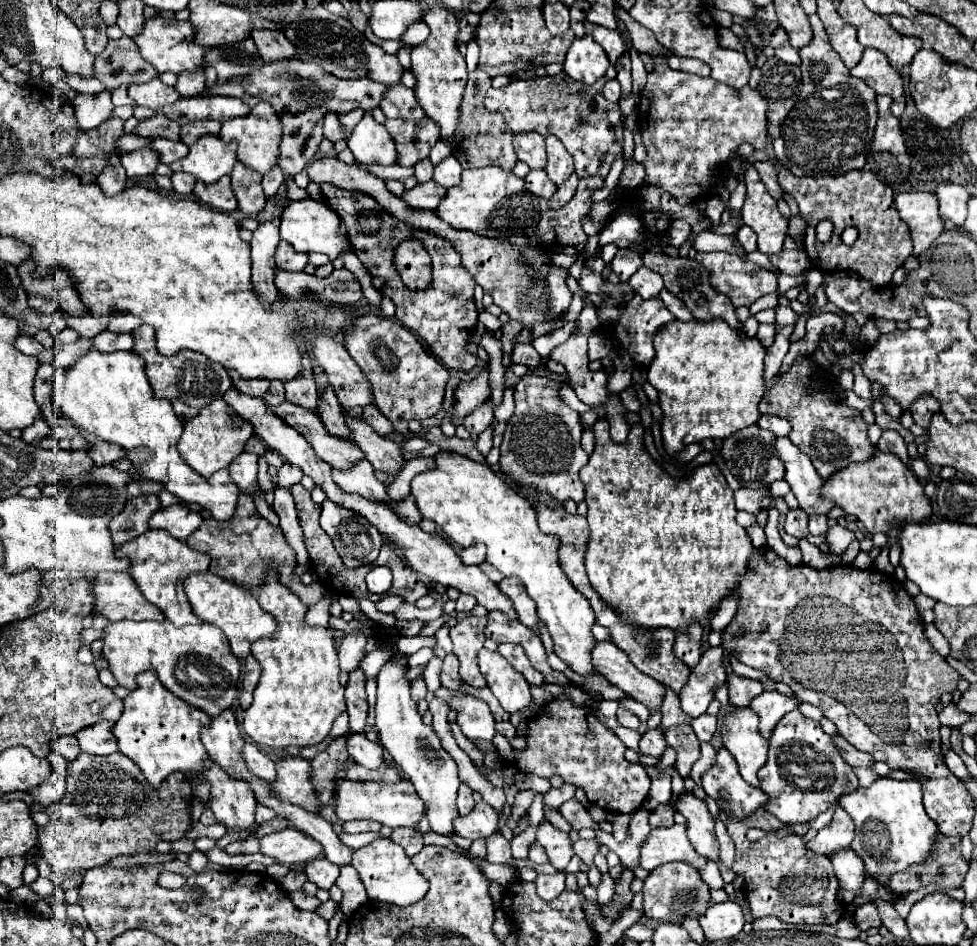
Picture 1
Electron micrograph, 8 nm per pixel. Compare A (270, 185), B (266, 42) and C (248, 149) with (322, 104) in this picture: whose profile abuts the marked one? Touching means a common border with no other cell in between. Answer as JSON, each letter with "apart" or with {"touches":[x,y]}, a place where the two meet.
{"A":{"touches":[281,169]},"B":{"touches":[280,59]},"C":{"touches":[281,127]}}

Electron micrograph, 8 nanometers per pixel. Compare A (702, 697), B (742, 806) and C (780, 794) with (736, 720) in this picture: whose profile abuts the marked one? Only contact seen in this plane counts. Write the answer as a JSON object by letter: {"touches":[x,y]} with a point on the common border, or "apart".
{"A":"apart","B":{"touches":[738,768]},"C":{"touches":[764,763]}}

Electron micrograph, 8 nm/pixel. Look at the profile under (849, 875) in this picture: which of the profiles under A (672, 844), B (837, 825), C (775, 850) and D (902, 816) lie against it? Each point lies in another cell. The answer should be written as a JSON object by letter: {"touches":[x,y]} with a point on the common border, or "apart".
{"A":"apart","B":{"touches":[839,850]},"C":{"touches":[834,872]},"D":{"touches":[858,856]}}

